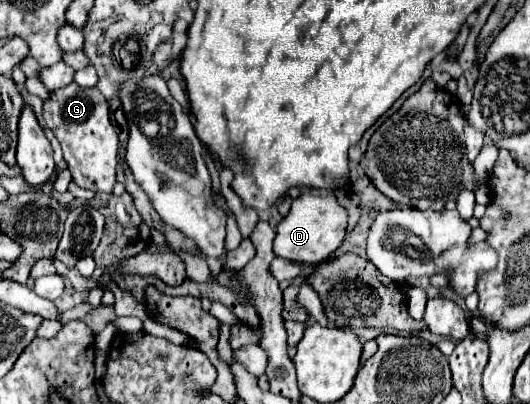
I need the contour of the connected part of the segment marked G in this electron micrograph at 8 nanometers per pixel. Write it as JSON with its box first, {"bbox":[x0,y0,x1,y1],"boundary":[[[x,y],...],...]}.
{"bbox":[43,83,119,193],"boundary":[[[69,83],[63,89],[51,91],[49,99],[43,101],[43,119],[63,147],[63,159],[69,165],[73,183],[83,189],[111,193],[117,181],[115,167],[119,137],[109,121],[107,99],[99,93],[99,89],[83,89],[77,83]]]}

